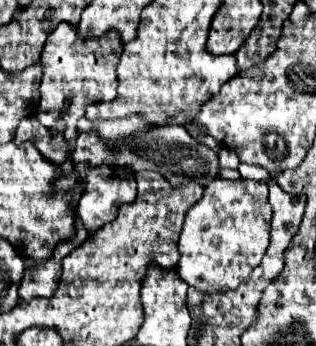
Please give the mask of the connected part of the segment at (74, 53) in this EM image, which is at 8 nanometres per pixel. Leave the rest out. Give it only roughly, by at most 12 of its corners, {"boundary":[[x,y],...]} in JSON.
{"boundary":[[60,24],[40,64],[40,110],[70,98],[66,140],[92,102],[116,98],[118,32]]}

